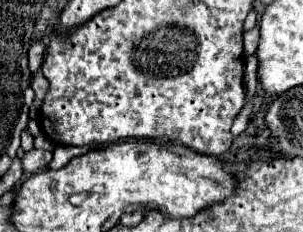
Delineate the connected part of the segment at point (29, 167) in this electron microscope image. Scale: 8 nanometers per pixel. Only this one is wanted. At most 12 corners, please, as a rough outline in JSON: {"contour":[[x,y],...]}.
{"contour":[[33,148],[23,156],[23,170],[47,170],[53,152]]}

